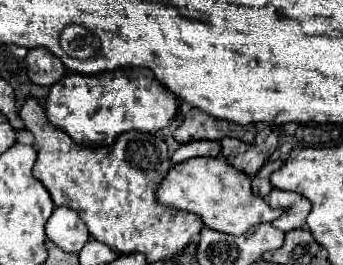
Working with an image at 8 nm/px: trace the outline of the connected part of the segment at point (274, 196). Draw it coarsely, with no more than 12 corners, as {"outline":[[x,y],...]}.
{"outline":[[272,188],[268,204],[282,208],[272,222],[282,232],[302,228],[310,202],[294,192]]}

